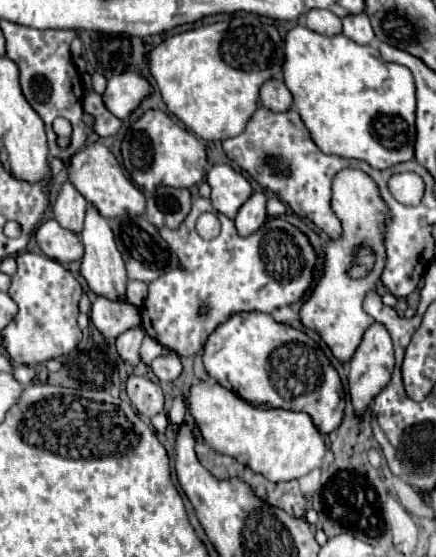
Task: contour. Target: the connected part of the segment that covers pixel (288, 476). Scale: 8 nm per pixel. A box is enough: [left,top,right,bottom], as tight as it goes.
[185,380,327,496]

